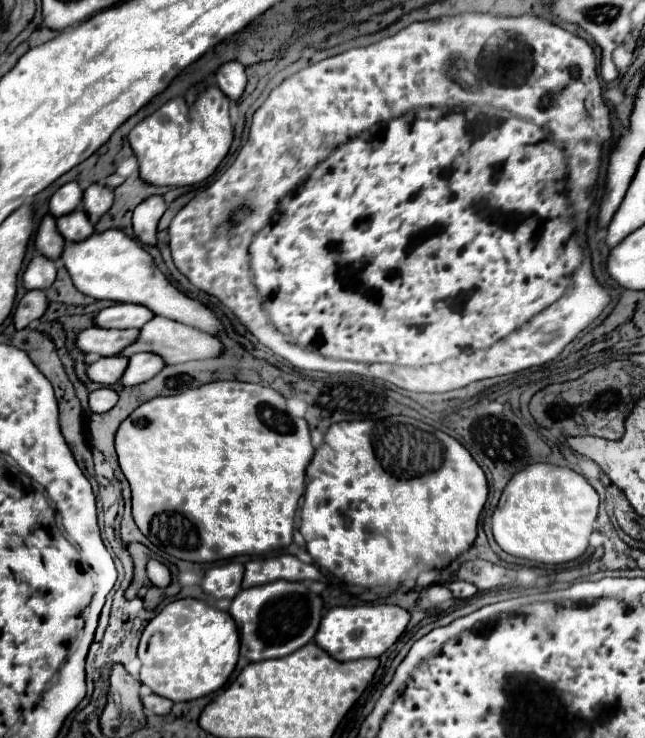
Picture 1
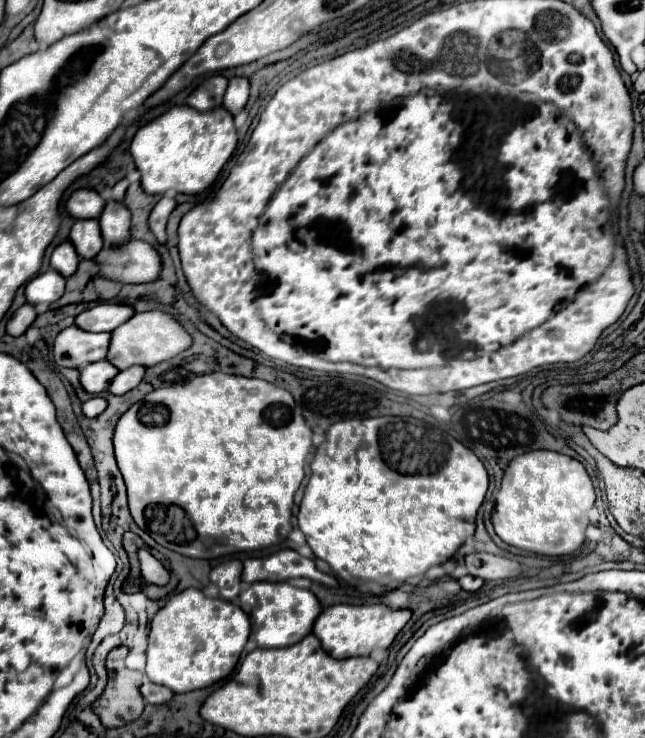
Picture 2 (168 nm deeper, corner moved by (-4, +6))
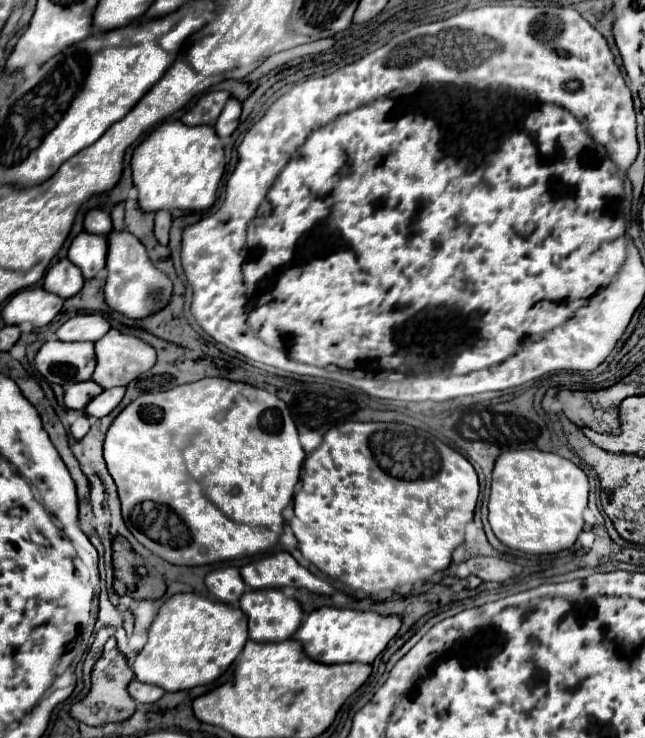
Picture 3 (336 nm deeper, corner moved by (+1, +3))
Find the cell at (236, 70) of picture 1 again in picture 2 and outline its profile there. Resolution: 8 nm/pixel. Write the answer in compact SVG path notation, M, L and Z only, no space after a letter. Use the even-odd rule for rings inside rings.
M233 77L229 81L225 99L223 99L223 107L235 117L247 103L249 99L249 81L245 77Z

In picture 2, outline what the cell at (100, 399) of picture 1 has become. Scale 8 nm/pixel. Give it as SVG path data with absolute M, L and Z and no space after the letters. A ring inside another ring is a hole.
M95 395L95 397L91 397L89 401L85 401L81 409L83 409L83 415L85 415L87 419L93 419L93 417L101 415L101 413L105 411L105 407L107 407L107 401L105 401L103 397Z

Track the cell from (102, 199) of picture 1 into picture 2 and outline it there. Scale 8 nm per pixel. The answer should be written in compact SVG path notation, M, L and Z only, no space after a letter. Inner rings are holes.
M109 201L99 217L99 225L107 245L123 245L131 239L131 213L123 203Z

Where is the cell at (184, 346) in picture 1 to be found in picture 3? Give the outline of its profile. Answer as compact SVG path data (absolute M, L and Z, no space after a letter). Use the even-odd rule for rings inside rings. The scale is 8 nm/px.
M116 328L108 330L108 334L104 334L98 342L96 342L96 358L98 358L98 364L96 364L96 370L94 370L94 376L92 380L98 382L102 388L112 388L112 386L126 386L130 384L136 376L140 376L142 372L150 370L156 362L156 350L144 342L142 338L138 336L132 336L132 334L124 334Z

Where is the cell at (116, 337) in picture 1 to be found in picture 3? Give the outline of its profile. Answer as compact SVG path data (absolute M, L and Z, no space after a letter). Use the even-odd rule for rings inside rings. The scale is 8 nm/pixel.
M44 342L36 354L36 368L48 380L66 386L68 382L90 380L96 366L92 342Z

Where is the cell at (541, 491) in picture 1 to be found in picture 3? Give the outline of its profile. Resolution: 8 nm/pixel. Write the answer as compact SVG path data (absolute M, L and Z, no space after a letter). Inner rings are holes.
M516 450L498 456L492 472L492 490L488 500L488 522L496 538L512 550L526 554L554 554L572 548L584 528L582 512L588 504L588 478L574 462L542 450Z

